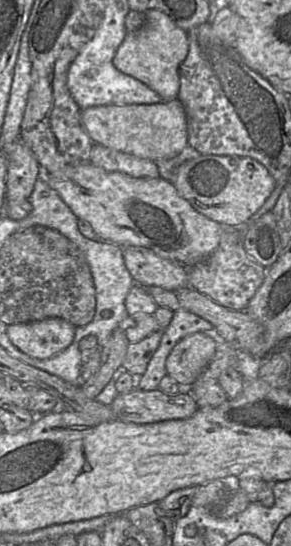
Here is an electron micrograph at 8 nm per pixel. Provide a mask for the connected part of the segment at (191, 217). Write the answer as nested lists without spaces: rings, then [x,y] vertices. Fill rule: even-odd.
[[[88,162],[46,173],[46,180],[76,217],[90,223],[103,241],[121,247],[146,247],[187,268],[217,248],[224,230],[221,224],[196,211],[174,185],[161,176],[134,178],[121,172],[108,172]]]

